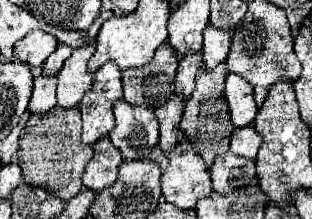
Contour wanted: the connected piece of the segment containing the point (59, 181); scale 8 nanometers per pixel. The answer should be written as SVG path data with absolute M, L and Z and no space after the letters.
M59 106L51 108L43 118L31 116L19 136L19 168L23 170L25 184L39 186L49 194L69 202L75 198L83 184L81 174L87 162L93 158L93 148L81 142L81 114L79 110L63 110Z

